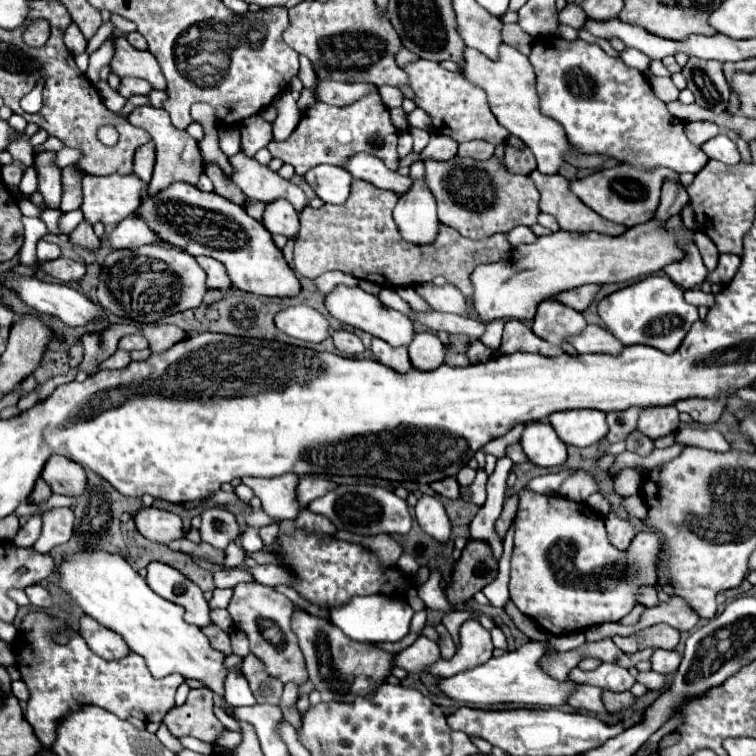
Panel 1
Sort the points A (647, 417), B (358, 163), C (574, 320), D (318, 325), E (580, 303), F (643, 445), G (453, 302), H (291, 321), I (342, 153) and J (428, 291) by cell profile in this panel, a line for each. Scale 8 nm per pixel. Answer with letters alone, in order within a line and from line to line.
A
B
C
D H
E
F
G J
I

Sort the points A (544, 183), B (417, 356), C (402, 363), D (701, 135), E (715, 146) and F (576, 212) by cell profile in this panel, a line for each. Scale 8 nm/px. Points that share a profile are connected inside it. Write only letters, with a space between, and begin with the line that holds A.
A F
B
C
D
E

